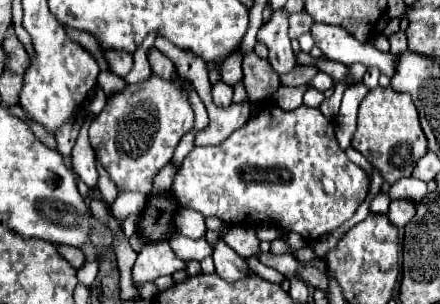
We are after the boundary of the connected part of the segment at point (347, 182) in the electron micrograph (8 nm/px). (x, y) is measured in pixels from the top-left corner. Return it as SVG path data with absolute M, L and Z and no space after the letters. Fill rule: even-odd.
M265 106L265 108L263 108L257 116L253 116L245 126L241 126L239 130L235 130L223 144L219 144L219 146L207 146L207 148L203 148L203 146L193 148L193 150L187 154L187 158L183 160L183 164L181 164L181 168L179 168L177 176L175 176L175 182L173 182L173 186L171 186L171 192L173 192L173 196L177 198L179 206L183 206L183 208L193 208L193 210L201 212L203 216L217 216L217 218L221 218L221 220L225 220L225 222L229 222L229 224L247 224L247 222L249 222L249 224L261 224L261 226L277 226L277 228L283 230L283 232L297 232L305 242L315 242L315 240L319 240L321 236L337 230L341 224L345 224L345 222L357 212L359 204L361 204L361 202L365 200L365 196L367 196L367 188L369 188L367 174L365 174L359 166L355 166L355 164L347 158L347 154L339 148L339 144L337 144L337 140L335 140L335 126L333 126L333 122L331 122L329 118L325 118L325 116L321 114L319 108L299 106L297 110L285 112L285 110L277 108L277 106L273 106L273 118L271 118L271 110Z

